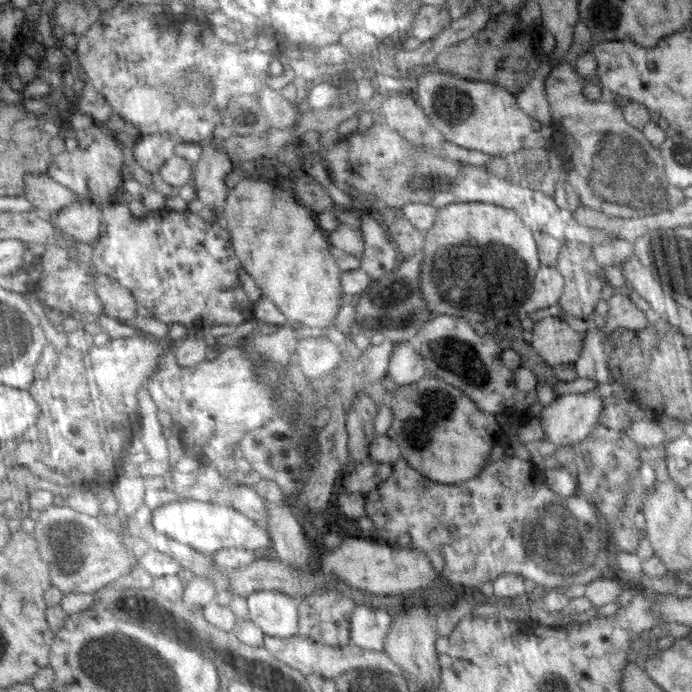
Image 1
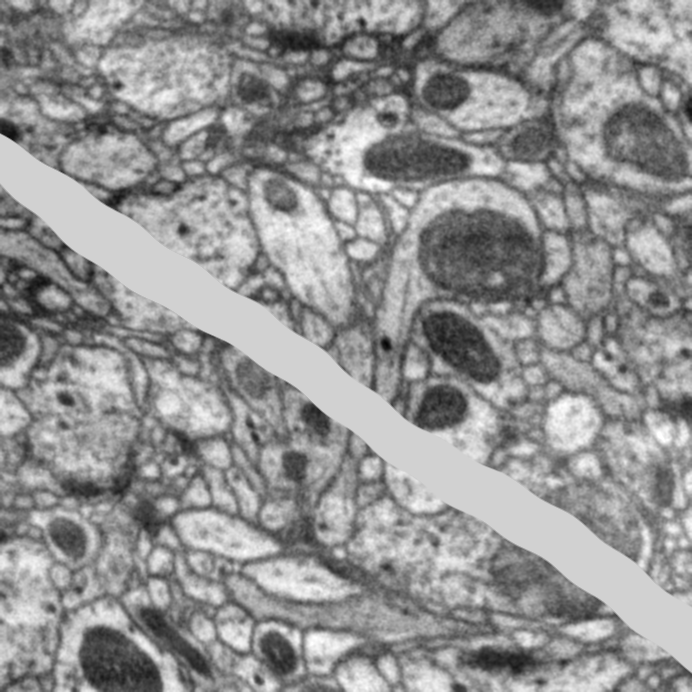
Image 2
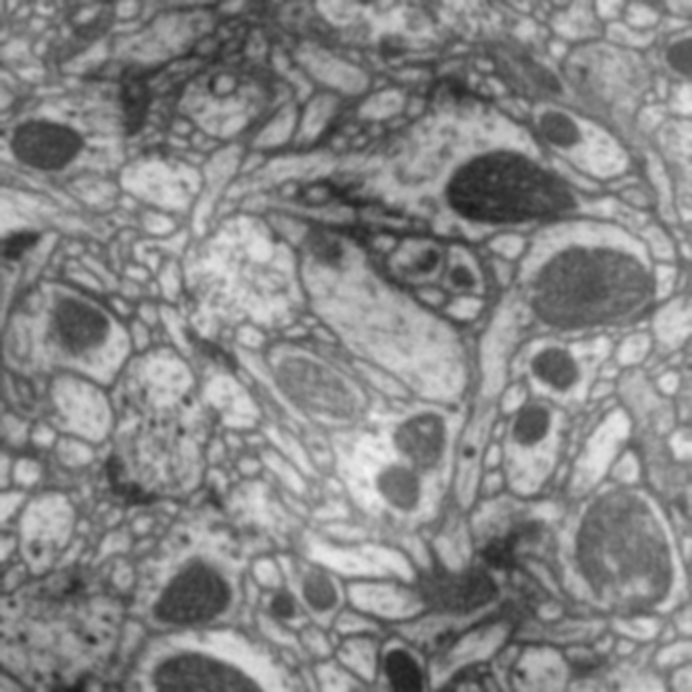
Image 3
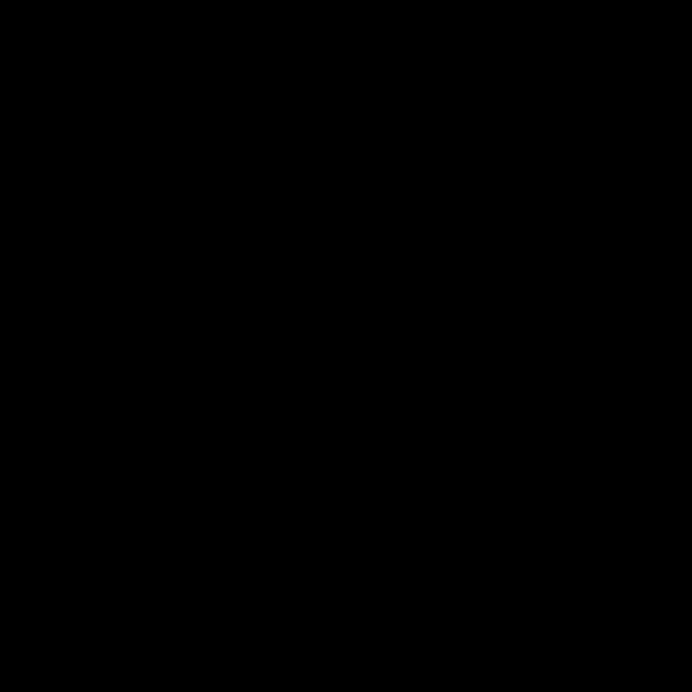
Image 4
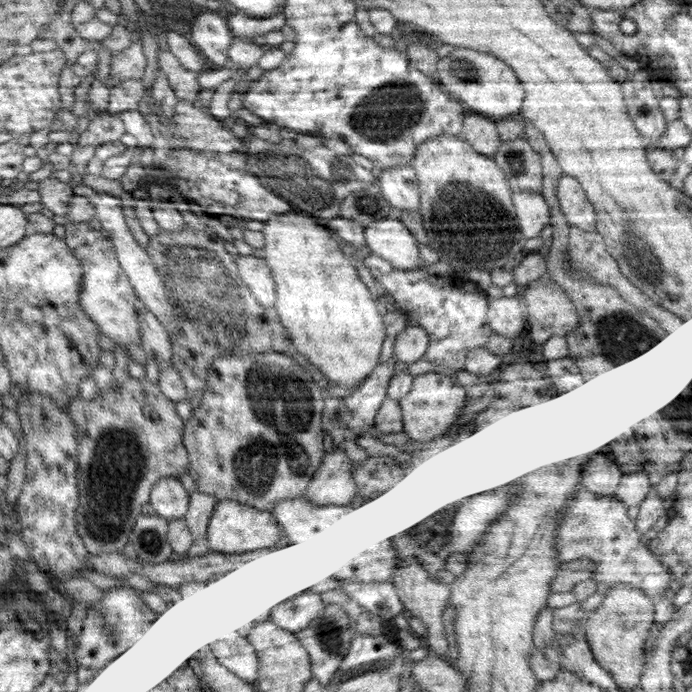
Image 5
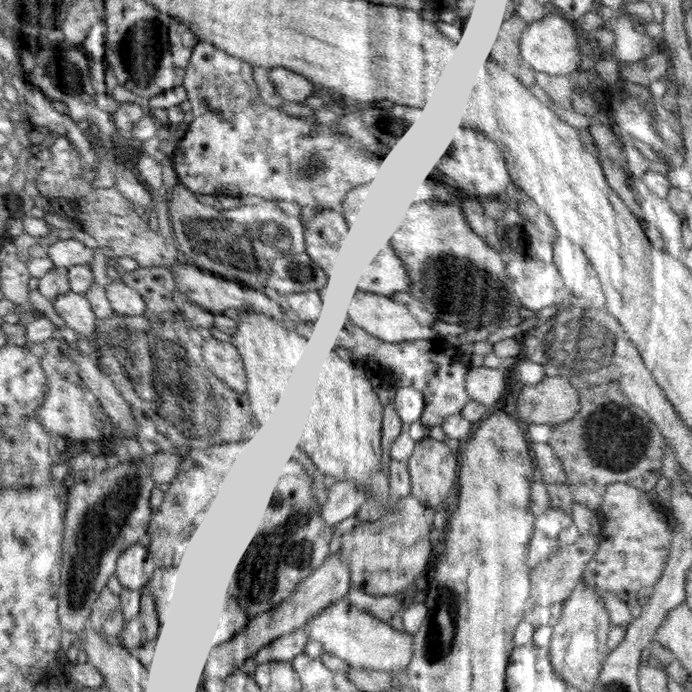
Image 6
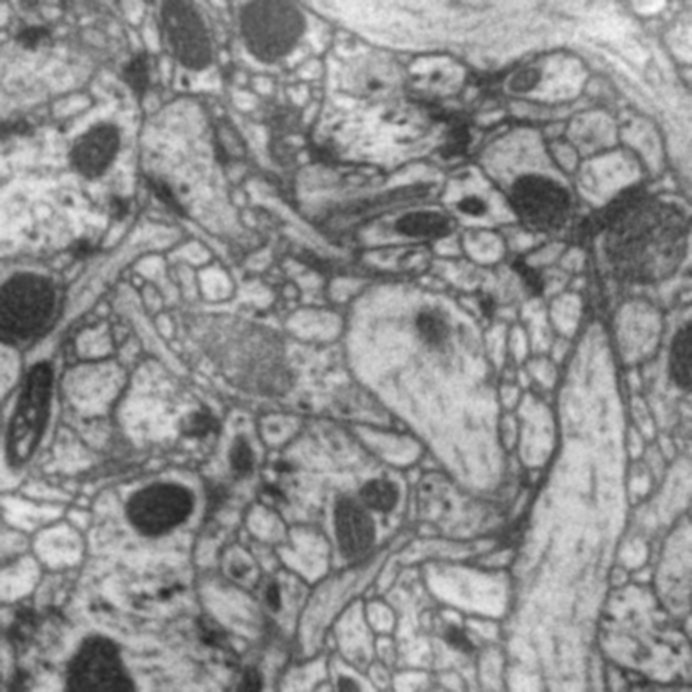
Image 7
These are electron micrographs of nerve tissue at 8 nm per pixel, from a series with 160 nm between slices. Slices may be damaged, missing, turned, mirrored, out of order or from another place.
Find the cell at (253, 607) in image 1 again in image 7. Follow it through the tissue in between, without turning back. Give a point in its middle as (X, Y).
(381, 619)

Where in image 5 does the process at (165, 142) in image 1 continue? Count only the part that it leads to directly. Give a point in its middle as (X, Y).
(213, 35)

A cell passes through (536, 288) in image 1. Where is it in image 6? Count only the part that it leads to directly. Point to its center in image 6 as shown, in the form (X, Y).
(539, 285)

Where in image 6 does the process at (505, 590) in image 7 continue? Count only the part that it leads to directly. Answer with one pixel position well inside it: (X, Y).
(351, 635)

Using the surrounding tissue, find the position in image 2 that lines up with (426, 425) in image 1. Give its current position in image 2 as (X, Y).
(426, 422)

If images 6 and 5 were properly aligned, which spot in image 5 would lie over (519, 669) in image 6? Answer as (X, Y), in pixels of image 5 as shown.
(557, 626)

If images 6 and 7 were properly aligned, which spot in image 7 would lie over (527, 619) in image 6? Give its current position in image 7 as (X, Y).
(623, 565)

